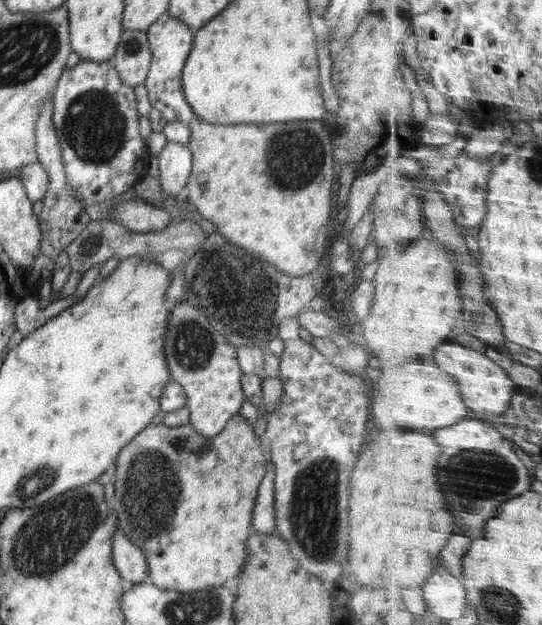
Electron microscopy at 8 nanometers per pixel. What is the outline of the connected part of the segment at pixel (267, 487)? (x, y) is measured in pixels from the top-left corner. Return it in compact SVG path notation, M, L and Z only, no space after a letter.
M271 461L265 468L265 475L258 487L258 494L256 497L253 509L253 525L255 532L262 534L275 534L276 525L274 518L274 477L275 467Z

